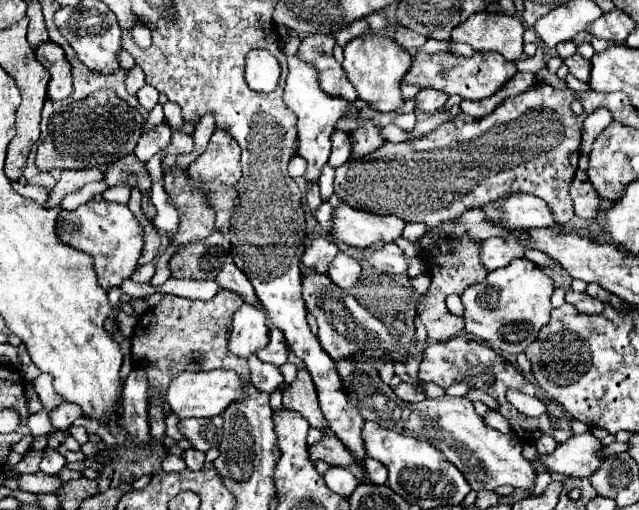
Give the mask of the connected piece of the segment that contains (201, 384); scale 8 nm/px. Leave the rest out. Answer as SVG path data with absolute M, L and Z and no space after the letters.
M221 368L221 370L211 370L211 372L181 372L169 384L165 400L179 418L191 418L191 416L209 418L209 416L223 414L229 404L243 400L245 398L243 388L245 388L245 382L233 370Z

